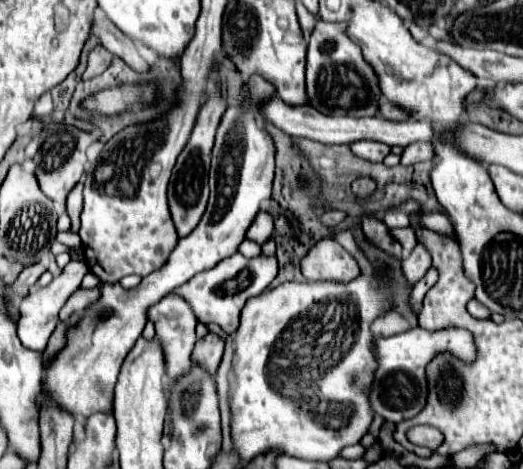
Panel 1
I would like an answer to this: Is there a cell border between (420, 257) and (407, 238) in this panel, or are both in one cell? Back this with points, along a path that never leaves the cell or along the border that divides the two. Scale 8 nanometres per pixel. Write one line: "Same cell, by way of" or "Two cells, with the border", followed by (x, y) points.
Two cells, with the border (403, 258), (410, 256), (410, 253), (412, 253), (414, 247), (416, 247), (416, 245), (419, 242)

